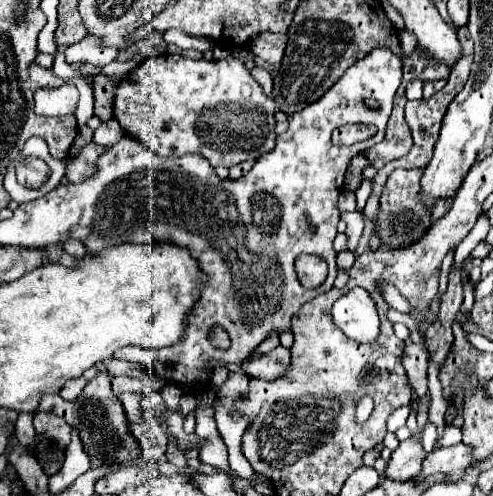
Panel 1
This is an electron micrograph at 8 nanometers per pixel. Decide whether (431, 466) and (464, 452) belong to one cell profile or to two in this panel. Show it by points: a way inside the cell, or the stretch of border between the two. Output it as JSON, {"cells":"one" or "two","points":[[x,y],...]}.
{"cells":"one","points":[[447,456]]}

